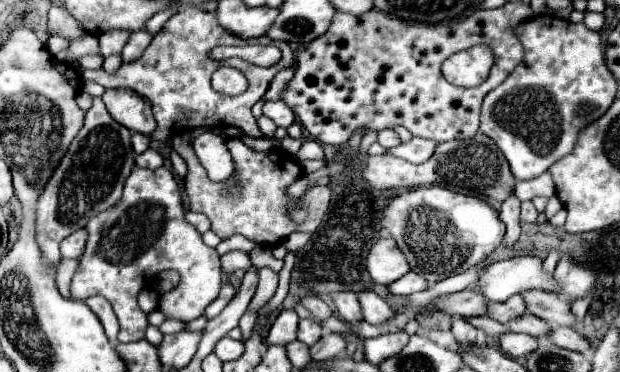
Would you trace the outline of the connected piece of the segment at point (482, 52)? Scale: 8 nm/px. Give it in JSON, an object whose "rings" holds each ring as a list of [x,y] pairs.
{"rings":[[[474,46],[462,52],[456,52],[442,64],[446,80],[458,86],[476,86],[486,80],[486,74],[492,64],[492,52],[486,46]]]}

